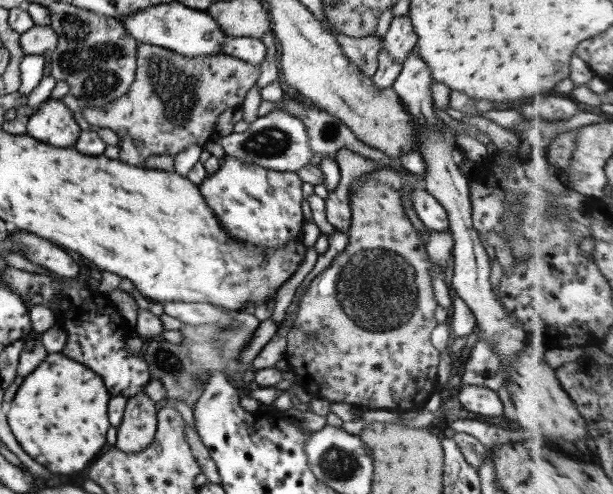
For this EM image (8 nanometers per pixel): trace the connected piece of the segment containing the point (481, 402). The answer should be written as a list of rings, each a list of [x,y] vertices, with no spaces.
[[[461,384],[457,399],[462,409],[471,411],[473,414],[498,417],[503,413],[502,402],[498,399],[496,392],[485,387]]]

